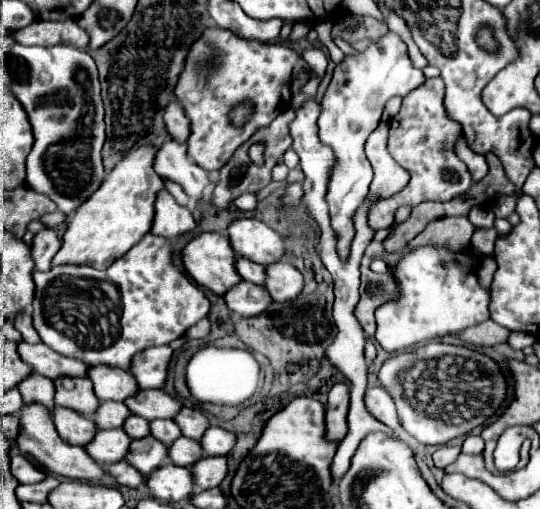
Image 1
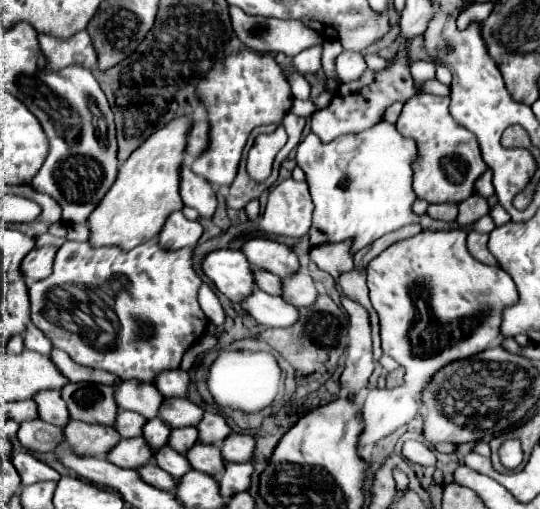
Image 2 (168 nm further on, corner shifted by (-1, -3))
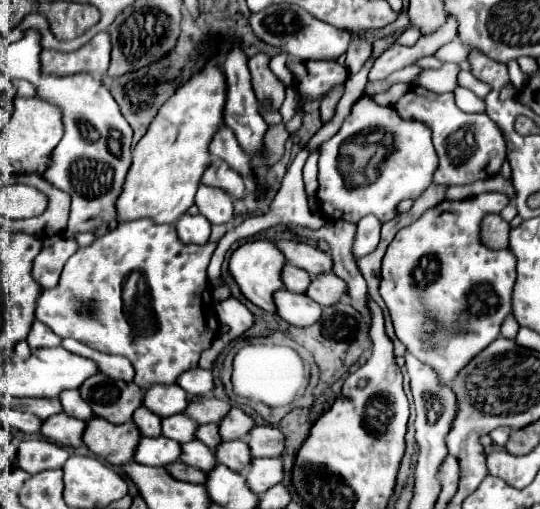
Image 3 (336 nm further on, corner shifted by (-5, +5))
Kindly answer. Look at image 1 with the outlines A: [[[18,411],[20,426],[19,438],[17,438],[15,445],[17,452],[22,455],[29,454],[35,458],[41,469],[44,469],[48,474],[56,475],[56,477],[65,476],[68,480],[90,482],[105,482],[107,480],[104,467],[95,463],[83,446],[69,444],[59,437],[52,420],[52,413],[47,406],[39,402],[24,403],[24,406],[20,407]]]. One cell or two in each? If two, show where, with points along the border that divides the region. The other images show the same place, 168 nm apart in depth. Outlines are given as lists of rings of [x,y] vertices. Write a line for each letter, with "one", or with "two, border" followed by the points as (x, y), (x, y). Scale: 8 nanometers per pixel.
A: one

